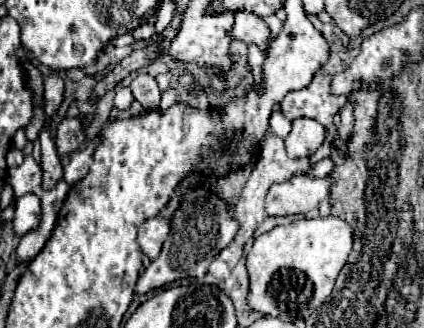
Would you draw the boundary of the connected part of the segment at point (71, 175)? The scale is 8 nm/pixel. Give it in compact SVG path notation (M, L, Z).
M94 137L94 139L90 141L90 145L88 145L82 153L78 153L78 155L64 167L64 181L66 181L68 185L74 185L78 179L82 179L82 177L86 175L90 163L92 163L94 143L98 143L98 137Z

